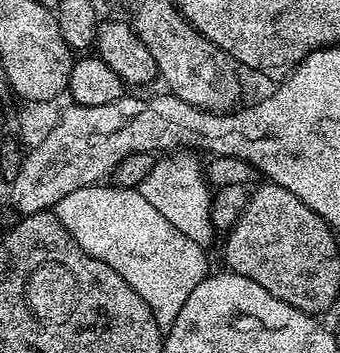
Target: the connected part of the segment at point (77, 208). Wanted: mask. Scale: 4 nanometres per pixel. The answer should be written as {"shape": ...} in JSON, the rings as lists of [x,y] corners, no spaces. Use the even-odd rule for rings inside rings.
{"shape":[[[116,184],[105,185],[81,187],[72,194],[67,194],[55,204],[53,209],[55,216],[65,226],[79,248],[85,250],[95,260],[112,266],[113,270],[121,274],[137,294],[141,294],[142,300],[153,314],[154,321],[157,322],[159,331],[166,334],[177,320],[186,299],[193,294],[194,287],[199,286],[209,274],[206,249],[186,237],[177,226],[158,213],[154,205],[146,201],[138,187],[123,188]]]}

